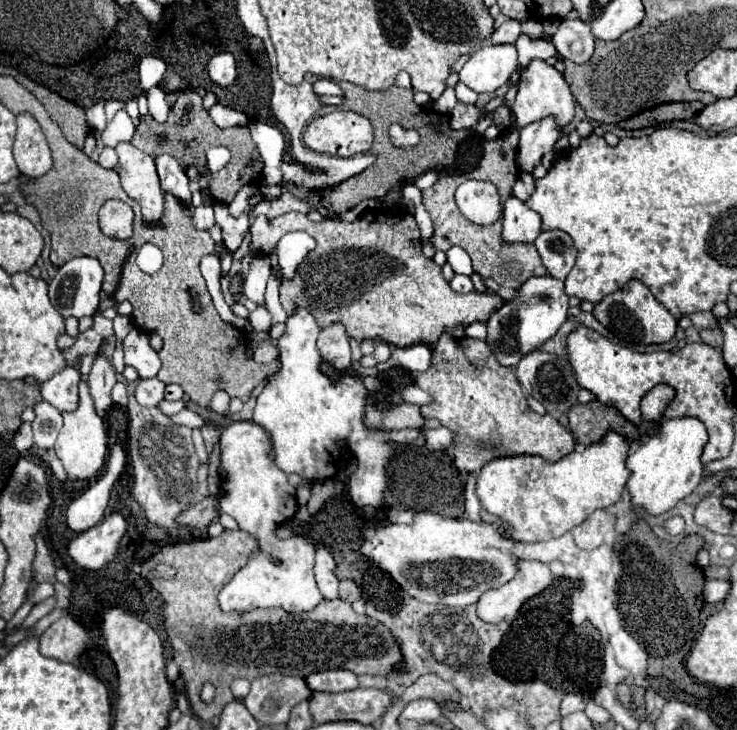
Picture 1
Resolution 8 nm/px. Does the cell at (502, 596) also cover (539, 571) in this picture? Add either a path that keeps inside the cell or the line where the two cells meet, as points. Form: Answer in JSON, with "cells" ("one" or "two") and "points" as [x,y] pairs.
{"cells":"one","points":[[521,585]]}

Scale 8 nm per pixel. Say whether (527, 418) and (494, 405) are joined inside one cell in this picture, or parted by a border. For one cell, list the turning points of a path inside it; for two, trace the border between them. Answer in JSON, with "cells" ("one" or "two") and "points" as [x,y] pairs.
{"cells":"one","points":[[518,428]]}

